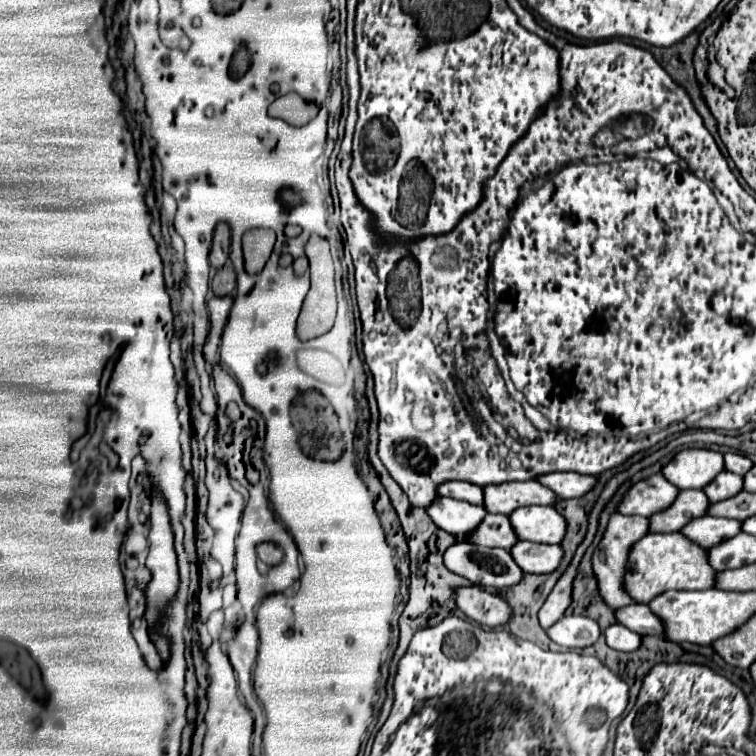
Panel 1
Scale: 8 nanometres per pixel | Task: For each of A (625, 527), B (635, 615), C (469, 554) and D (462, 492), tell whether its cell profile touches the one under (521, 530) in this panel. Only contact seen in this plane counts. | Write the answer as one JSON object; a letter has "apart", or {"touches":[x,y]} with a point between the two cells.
{"A":"apart","B":"apart","C":"apart","D":"apart"}

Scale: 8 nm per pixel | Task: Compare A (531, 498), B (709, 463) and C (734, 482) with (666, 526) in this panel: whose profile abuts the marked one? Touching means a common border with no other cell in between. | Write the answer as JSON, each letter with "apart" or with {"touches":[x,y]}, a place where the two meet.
{"A":"apart","B":{"touches":[690,488]},"C":{"touches":[706,496]}}

